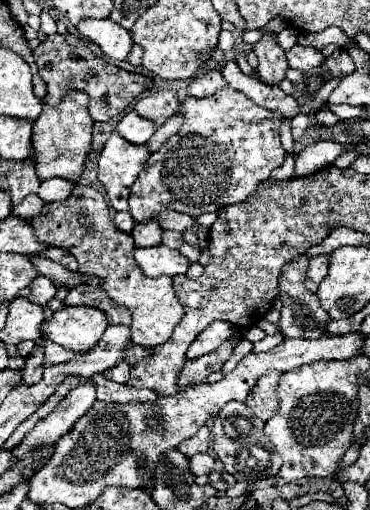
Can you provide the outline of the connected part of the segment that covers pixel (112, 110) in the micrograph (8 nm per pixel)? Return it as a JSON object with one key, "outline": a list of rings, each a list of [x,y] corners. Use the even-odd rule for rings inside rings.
{"outline":[[[73,34],[47,36],[33,50],[33,58],[39,66],[39,76],[47,84],[47,96],[41,102],[49,104],[49,106],[57,106],[69,90],[81,90],[89,96],[93,122],[107,122],[115,116],[123,116],[129,110],[129,106],[143,92],[153,88],[151,76],[127,72],[127,70],[111,64],[109,60],[95,56],[91,46],[87,46],[79,36],[73,36]]]}

